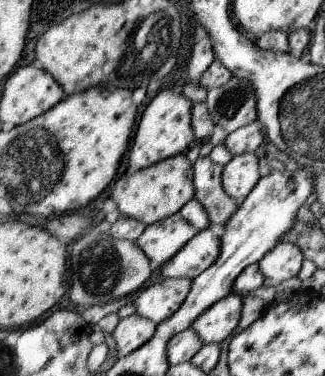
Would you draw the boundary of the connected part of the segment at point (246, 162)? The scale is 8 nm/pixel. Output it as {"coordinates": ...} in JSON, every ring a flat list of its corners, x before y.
{"coordinates":[[254,152,236,155,223,167,223,189,239,204,251,193,259,179,259,157]]}

